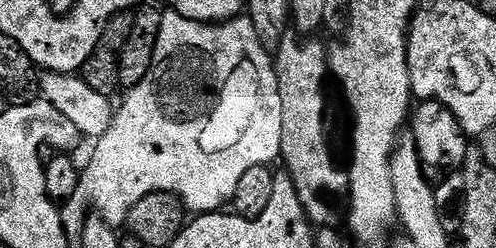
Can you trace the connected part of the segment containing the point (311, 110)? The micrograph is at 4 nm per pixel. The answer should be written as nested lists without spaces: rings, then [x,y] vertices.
[[[287,37],[283,40],[279,50],[274,52],[273,62],[275,64],[275,72],[277,73],[277,81],[279,82],[279,92],[281,93],[281,113],[283,114],[283,128],[281,129],[281,145],[283,146],[283,153],[281,156],[282,162],[287,162],[285,167],[286,174],[291,176],[293,185],[299,194],[299,200],[305,210],[307,210],[307,217],[315,225],[327,225],[331,220],[331,207],[327,204],[327,195],[339,195],[347,187],[347,175],[338,167],[337,164],[331,160],[331,151],[327,148],[327,127],[323,124],[323,118],[327,115],[327,103],[323,100],[323,82],[327,79],[327,51],[318,43],[318,38],[315,37]]]

